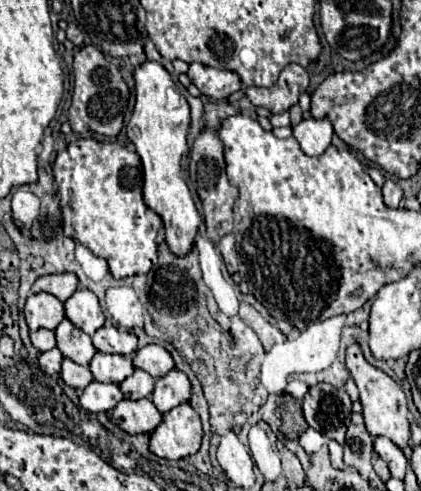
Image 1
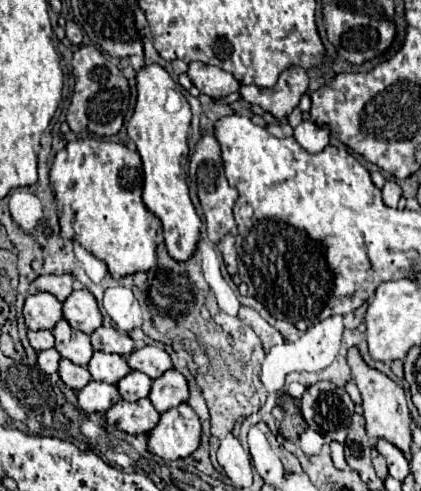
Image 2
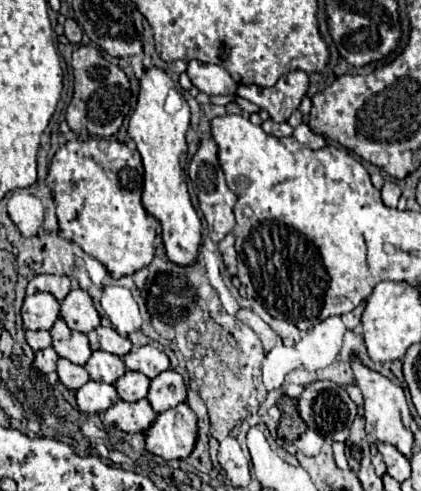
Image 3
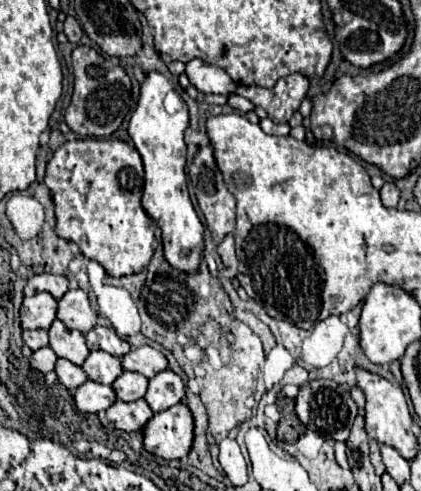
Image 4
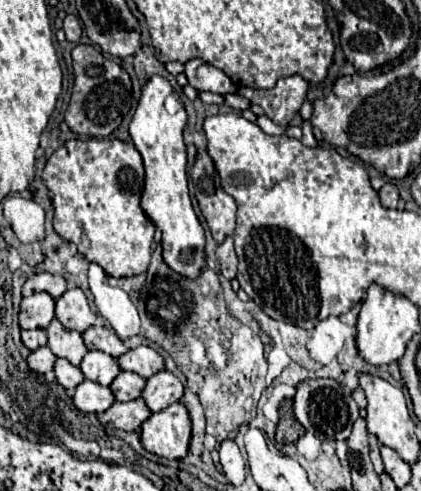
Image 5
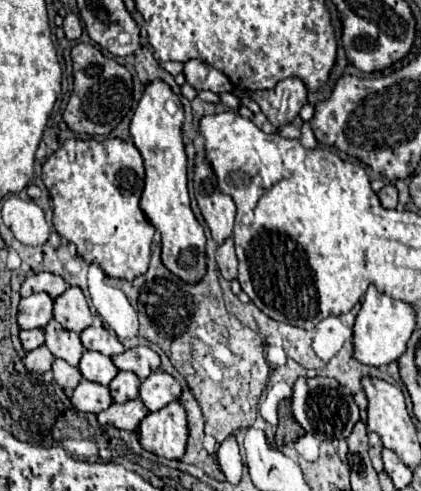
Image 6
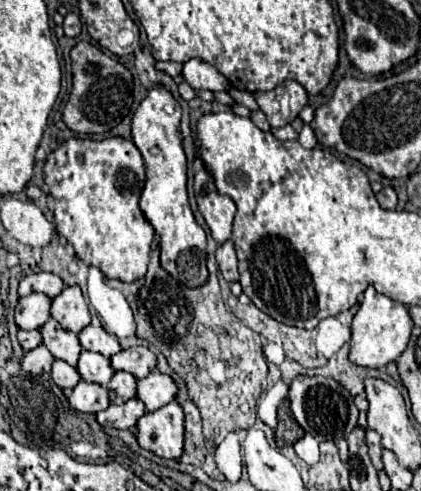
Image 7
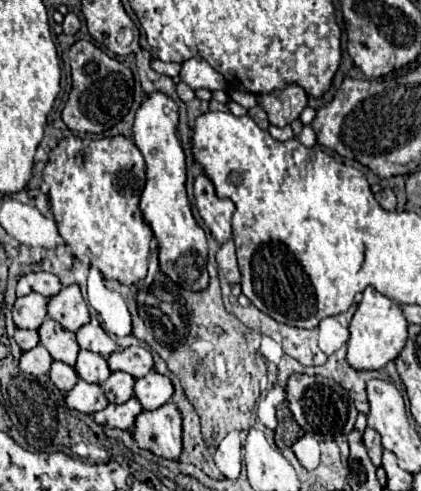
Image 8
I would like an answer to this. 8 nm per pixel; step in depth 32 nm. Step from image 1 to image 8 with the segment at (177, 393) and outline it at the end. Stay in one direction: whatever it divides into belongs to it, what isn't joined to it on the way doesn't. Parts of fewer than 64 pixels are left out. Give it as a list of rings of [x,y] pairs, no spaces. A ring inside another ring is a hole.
[[[156,370],[148,372],[148,376],[138,378],[134,384],[134,398],[142,404],[144,410],[156,410],[162,404],[170,402],[172,392],[172,382]]]

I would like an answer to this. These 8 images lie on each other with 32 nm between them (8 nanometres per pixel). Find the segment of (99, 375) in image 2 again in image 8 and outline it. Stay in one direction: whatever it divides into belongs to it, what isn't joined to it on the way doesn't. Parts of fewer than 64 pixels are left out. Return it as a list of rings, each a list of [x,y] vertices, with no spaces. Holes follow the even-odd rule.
[[[80,350],[78,360],[74,364],[74,370],[78,378],[90,382],[90,384],[104,384],[104,380],[110,376],[110,368],[102,356],[96,356],[94,352]]]

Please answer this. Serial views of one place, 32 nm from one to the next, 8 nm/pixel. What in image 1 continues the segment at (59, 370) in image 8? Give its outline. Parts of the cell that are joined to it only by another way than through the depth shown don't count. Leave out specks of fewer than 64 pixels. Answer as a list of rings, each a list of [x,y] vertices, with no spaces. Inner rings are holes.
[[[64,358],[64,360],[62,360],[60,378],[62,378],[68,386],[72,386],[72,388],[76,388],[76,390],[84,390],[84,388],[92,382],[92,372],[88,372],[88,368],[84,368],[84,366],[80,366],[80,364]]]

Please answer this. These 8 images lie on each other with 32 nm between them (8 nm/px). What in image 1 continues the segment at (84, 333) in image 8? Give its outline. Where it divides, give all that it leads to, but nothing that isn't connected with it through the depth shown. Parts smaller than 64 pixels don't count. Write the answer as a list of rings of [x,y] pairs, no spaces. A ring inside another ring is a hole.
[[[110,322],[96,330],[96,334],[92,336],[92,344],[98,352],[122,354],[122,356],[130,356],[138,348],[138,340],[132,332],[122,332]]]

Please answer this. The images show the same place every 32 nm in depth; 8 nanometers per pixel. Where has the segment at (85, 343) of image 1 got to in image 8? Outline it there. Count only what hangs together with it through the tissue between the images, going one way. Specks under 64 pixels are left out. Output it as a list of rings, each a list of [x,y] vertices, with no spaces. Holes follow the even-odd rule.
[[[46,318],[38,328],[38,336],[40,336],[40,344],[50,352],[54,360],[60,360],[68,366],[76,364],[76,356],[80,348],[76,344],[74,332],[68,332],[52,318]]]

